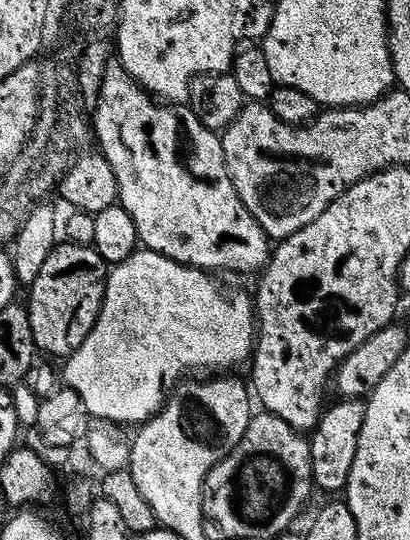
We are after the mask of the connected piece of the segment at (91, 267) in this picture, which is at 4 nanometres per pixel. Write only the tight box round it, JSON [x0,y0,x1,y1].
[24,242,108,355]

